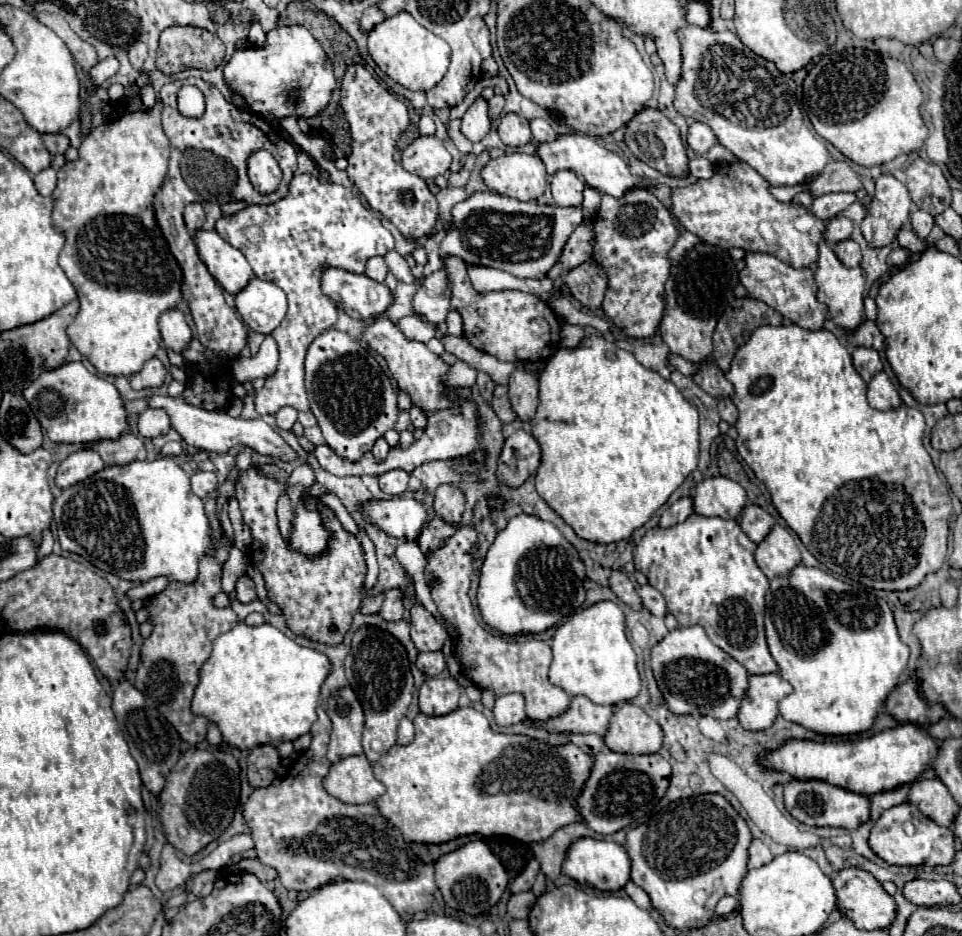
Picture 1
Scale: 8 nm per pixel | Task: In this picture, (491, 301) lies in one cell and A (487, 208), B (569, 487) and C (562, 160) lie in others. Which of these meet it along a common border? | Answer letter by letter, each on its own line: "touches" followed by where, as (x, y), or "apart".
A: touches (459, 257)
B: touches (551, 354)
C: apart

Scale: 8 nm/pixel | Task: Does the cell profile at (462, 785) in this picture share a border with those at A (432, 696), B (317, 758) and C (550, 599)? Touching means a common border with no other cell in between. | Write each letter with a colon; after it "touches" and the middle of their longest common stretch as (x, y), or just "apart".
A: touches (438, 714)
B: touches (392, 824)
C: apart

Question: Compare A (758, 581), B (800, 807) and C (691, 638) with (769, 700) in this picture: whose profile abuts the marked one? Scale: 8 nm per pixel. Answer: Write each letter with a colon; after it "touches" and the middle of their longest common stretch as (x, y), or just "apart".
A: touches (764, 673)
B: apart
C: touches (743, 696)

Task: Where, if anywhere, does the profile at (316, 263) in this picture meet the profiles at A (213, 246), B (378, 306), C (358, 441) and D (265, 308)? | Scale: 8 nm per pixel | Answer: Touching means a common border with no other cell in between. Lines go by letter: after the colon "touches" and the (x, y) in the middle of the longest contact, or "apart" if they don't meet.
A: touches (238, 250)
B: touches (320, 283)
C: touches (303, 367)
D: touches (282, 290)

